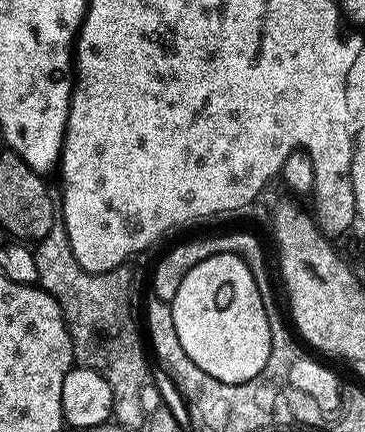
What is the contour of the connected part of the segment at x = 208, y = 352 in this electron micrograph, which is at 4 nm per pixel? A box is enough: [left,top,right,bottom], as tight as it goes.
[169,253,272,385]

